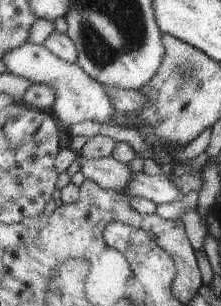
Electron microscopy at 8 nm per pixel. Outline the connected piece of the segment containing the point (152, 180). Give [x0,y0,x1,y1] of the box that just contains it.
[119,171,184,205]

